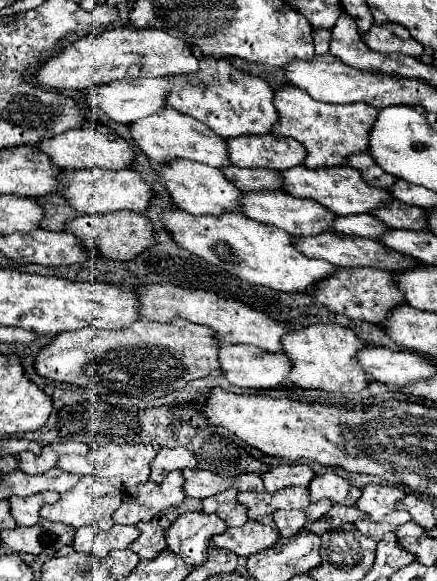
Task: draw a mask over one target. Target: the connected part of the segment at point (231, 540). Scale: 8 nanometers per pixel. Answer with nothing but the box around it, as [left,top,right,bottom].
[212,522,278,556]

